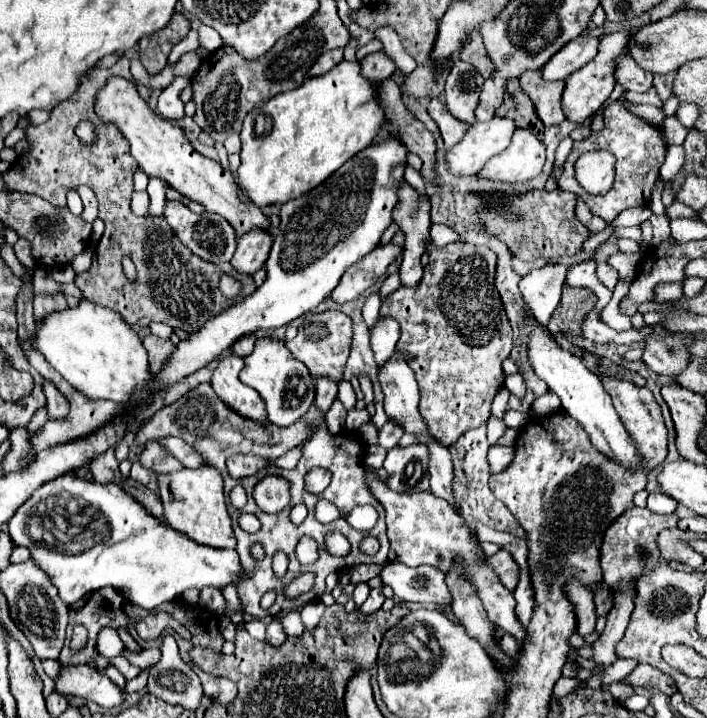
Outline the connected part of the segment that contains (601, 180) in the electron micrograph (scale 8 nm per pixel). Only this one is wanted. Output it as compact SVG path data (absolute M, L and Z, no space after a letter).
M587 152L577 160L575 176L587 192L607 192L613 186L615 156L607 152Z

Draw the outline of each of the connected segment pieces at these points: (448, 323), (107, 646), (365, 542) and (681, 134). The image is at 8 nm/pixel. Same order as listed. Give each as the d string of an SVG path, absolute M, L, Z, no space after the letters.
M429 242L427 250L429 264L427 274L423 272L421 284L415 290L409 286L401 286L393 294L389 294L381 304L379 316L389 316L399 322L401 338L395 350L409 362L415 372L415 380L421 390L421 414L439 444L451 446L467 430L479 428L489 420L491 402L505 380L501 364L511 352L513 330L505 314L501 296L495 288L497 256L493 250L487 248L487 258L483 258L483 250L465 242L453 242L443 248L435 248Z
M105 628L105 630L99 632L99 652L101 652L105 658L111 658L111 656L115 658L115 656L119 656L119 654L123 652L123 648L125 648L125 646L123 646L117 630Z
M365 536L365 538L361 540L361 546L359 546L359 550L361 550L363 554L369 554L369 556L373 556L373 554L377 554L377 550L379 550L379 540L377 540L375 536Z
M675 116L665 118L665 120L661 122L659 130L663 132L663 138L665 138L667 146L683 144L683 142L685 142L685 136L687 136L687 132L689 132L689 130L687 130L679 120L675 120Z

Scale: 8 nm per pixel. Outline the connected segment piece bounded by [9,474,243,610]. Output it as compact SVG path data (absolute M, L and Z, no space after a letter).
M69 474L35 490L31 500L27 500L9 520L9 536L15 546L25 546L31 552L31 560L37 562L37 566L51 578L65 604L77 602L89 590L95 592L99 588L113 586L133 604L145 610L155 610L159 604L179 598L189 588L201 590L205 586L213 586L223 590L243 576L235 550L219 550L185 538L185 534L153 518L117 484L97 484Z

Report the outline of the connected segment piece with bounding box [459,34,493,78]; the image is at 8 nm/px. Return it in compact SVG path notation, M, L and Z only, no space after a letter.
M475 34L475 38L471 38L471 44L467 44L467 46L459 52L459 58L461 58L463 62L471 62L471 64L479 70L479 74L481 74L483 78L489 78L491 72L493 72L493 64L491 64L491 60L489 60L487 52L485 52L485 46L483 46L483 40L481 40L479 34Z

